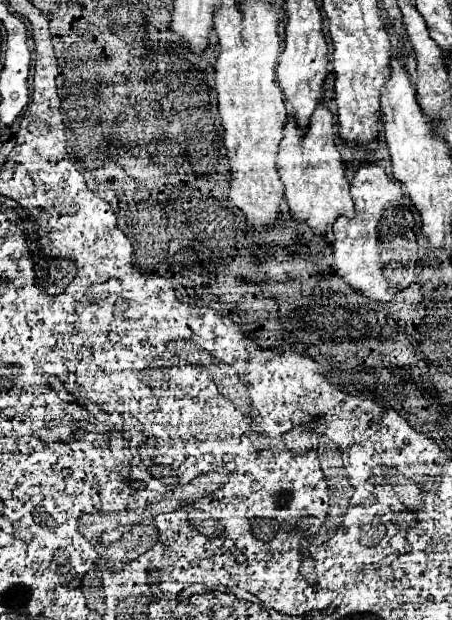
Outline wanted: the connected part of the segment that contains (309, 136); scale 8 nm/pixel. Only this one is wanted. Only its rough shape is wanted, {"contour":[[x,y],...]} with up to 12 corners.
{"contour":[[288,116],[277,167],[295,219],[353,217],[335,122]]}

